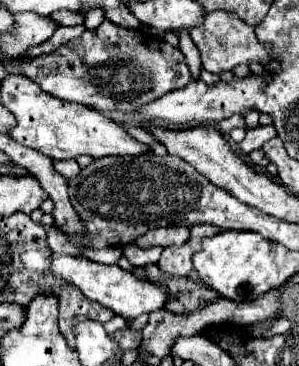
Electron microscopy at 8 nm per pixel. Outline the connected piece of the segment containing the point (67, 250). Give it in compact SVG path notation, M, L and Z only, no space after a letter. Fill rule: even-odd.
M48 227L48 247L54 251L54 253L64 253L64 255L78 255L78 249L66 239L64 233L56 231L56 227Z

